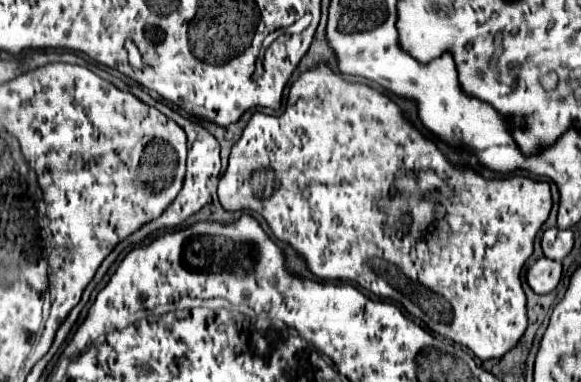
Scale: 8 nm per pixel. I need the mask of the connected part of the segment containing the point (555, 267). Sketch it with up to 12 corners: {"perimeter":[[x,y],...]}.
{"perimeter":[[538,259],[526,273],[534,293],[550,293],[562,277],[562,263]]}

